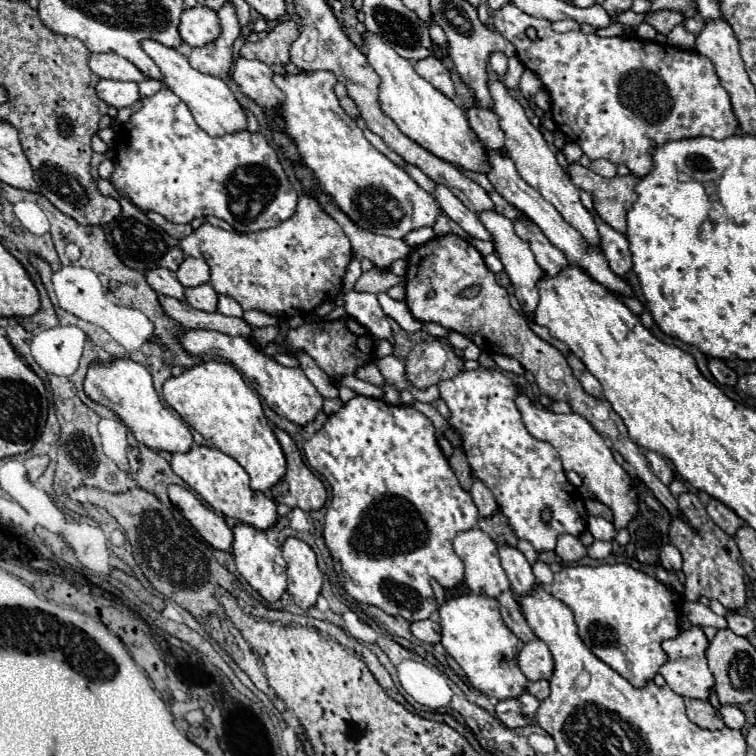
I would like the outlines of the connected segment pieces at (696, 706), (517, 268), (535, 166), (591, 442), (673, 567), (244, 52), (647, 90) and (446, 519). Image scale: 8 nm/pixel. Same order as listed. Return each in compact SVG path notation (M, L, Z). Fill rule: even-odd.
M685 698L685 706L687 706L687 716L693 724L697 724L699 728L707 728L707 730L721 730L725 724L723 720L717 716L717 710L705 702L705 700L695 700L695 698Z
M479 212L477 216L479 216L479 220L483 222L483 226L485 226L485 228L491 232L491 236L493 236L495 252L497 252L497 256L501 258L501 262L503 262L503 266L505 266L505 272L507 272L507 276L509 276L509 280L511 280L511 284L513 284L513 288L515 288L515 298L519 300L523 312L533 314L533 310L537 308L537 302L539 302L537 280L543 276L539 264L535 262L533 252L531 252L529 246L515 234L513 222L511 222L509 218L499 216L499 214L495 214L495 212Z
M491 80L487 86L489 86L491 98L493 98L493 112L499 116L499 126L505 132L505 150L507 150L507 156L515 162L515 168L517 168L519 176L531 188L535 188L547 202L551 202L557 208L557 212L565 218L565 222L569 222L589 244L599 246L599 232L597 232L595 220L593 220L591 212L587 212L587 208L581 204L579 190L571 184L569 176L559 166L555 154L551 152L551 148L545 142L543 134L537 128L531 126L529 118L525 116L523 106L515 98L509 96L509 92L507 92L503 82Z
M517 386L517 398L515 404L523 416L523 424L527 426L529 434L535 436L537 440L545 440L555 446L555 450L561 456L563 468L573 470L583 478L581 494L583 498L595 498L603 504L607 504L613 510L613 526L617 530L627 528L629 520L637 514L637 494L631 488L631 478L629 474L613 460L611 450L605 446L601 434L593 430L593 426L579 414L555 414L551 410L543 410L535 406L529 396Z
M665 544L661 548L661 554L659 554L659 560L663 564L665 570L671 570L671 572L679 572L681 570L681 554L675 546L671 544Z
M287 20L287 22L277 22L275 28L267 34L267 38L259 42L245 42L241 48L241 56L249 60L259 60L265 64L287 64L289 62L289 46L291 42L299 36L297 24Z
M505 4L503 8L495 10L491 24L515 46L523 66L535 72L543 82L543 88L551 94L553 120L557 126L561 126L559 132L577 142L591 160L605 158L613 164L627 164L635 176L645 176L653 168L651 156L655 148L667 140L695 136L723 140L733 136L737 130L737 116L727 90L719 84L713 62L695 50L681 50L669 44L639 40L635 36L601 38L597 34L583 34L581 30L557 34L549 20L533 18L513 4ZM529 26L537 30L535 40L527 36Z
M357 396L337 414L329 416L323 428L305 442L303 450L309 466L331 486L323 538L345 592L357 602L373 604L409 622L425 620L435 614L437 600L431 578L445 590L463 582L463 562L453 550L453 538L459 532L475 528L479 512L471 494L459 486L457 476L441 452L431 420L413 406L395 406L383 400Z

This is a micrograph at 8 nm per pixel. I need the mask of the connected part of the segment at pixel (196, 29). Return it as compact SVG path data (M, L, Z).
M195 6L181 14L181 24L179 24L181 40L193 48L209 44L219 36L219 32L221 32L219 18L207 6Z

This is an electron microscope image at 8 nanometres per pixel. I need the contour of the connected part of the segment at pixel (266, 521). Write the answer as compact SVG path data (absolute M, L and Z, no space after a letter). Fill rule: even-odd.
M193 446L185 454L175 454L171 458L171 468L177 476L181 476L187 486L191 486L215 512L235 518L243 524L249 524L257 530L269 530L275 526L275 520L279 520L277 514L277 504L275 500L267 498L259 490L249 488L249 476L247 472L227 454L223 454L217 448L207 448L207 446Z

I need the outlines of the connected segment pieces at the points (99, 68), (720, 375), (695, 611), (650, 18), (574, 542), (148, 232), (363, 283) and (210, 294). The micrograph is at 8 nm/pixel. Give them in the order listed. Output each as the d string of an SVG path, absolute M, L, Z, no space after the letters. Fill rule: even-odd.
M107 52L107 54L91 54L89 66L91 66L91 70L99 78L131 80L131 82L143 82L145 80L143 72L139 72L139 68L135 64L131 64L129 60L113 54L113 52Z
M711 358L709 360L709 370L713 374L713 378L721 384L721 386L735 386L737 384L737 374L719 358Z
M683 602L681 606L683 614L689 618L691 624L697 624L701 628L715 626L715 628L727 628L727 620L723 616L717 616L711 608L703 606L701 602Z
M659 10L655 14L647 14L645 22L649 22L651 26L655 26L661 34L669 34L673 30L673 26L683 22L683 16L679 12L669 12L669 10Z
M563 534L559 536L557 540L557 548L555 548L555 554L565 560L565 562L577 562L581 558L587 556L587 548L581 544L581 540L577 536L571 536L571 534Z
M117 198L121 204L121 214L105 226L105 234L107 234L107 242L113 246L115 254L119 256L119 260L123 260L123 264L127 264L133 270L143 272L145 268L167 268L171 272L177 272L179 264L185 260L183 250L179 248L179 240L171 238L163 228L159 228L147 214L143 214L135 204L131 204L131 200L127 198Z
M373 268L369 272L363 272L361 278L355 282L355 288L359 292L371 292L371 294L379 294L379 292L387 292L391 286L401 284L403 276L395 276L389 270L381 270L381 268Z
M211 284L187 288L185 296L193 308L203 310L203 312L217 312L217 292L211 288Z

